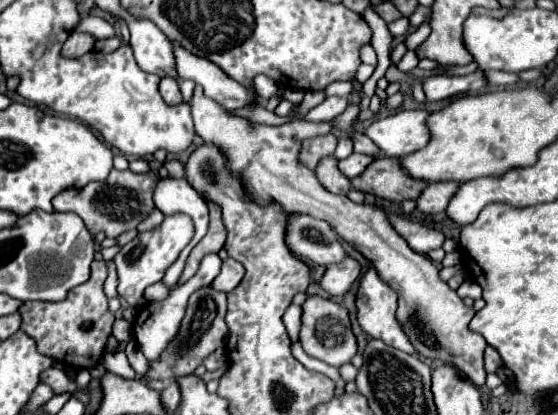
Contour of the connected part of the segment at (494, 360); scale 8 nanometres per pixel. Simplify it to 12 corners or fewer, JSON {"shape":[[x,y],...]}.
{"shape":[[493,347],[485,349],[485,369],[497,373],[501,357]]}

